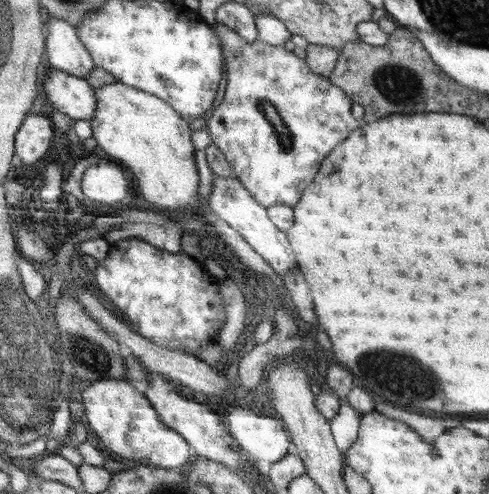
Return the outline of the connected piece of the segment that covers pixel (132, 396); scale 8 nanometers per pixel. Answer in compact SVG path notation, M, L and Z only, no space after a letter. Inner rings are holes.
M101 379L82 392L84 414L90 429L111 453L124 459L144 461L162 469L185 469L190 463L190 444L179 433L162 425L162 418L152 409L151 401L127 380Z

